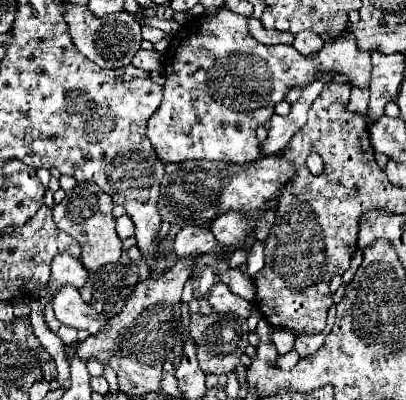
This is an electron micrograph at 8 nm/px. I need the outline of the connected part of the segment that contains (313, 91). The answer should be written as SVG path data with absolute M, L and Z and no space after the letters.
M321 74L321 78L313 78L311 86L305 86L305 90L301 92L301 98L291 106L291 114L289 116L277 116L277 114L273 114L269 136L267 136L265 144L263 144L263 154L261 156L279 154L287 146L287 142L293 138L293 134L301 126L305 126L309 106L321 94L323 86L333 80L333 76L335 74Z

